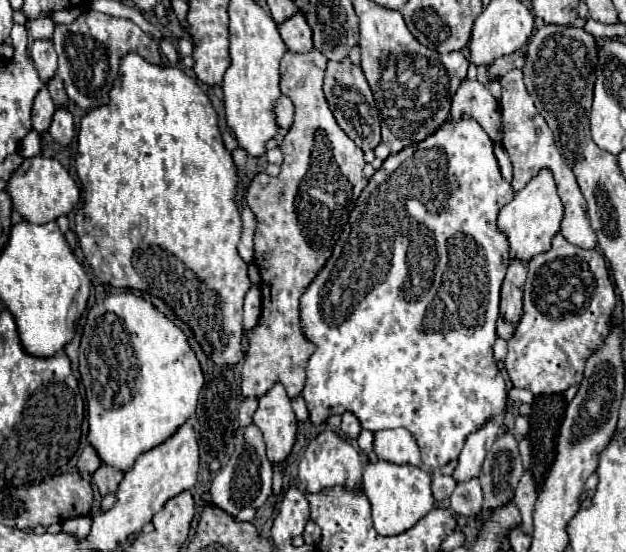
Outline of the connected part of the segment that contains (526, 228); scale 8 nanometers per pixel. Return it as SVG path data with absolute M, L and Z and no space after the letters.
M542 170L536 178L520 190L510 204L506 204L498 216L498 230L506 234L510 244L510 258L520 262L530 262L534 256L548 252L552 238L560 232L562 222L562 202L556 194L556 182L550 176L550 170Z

